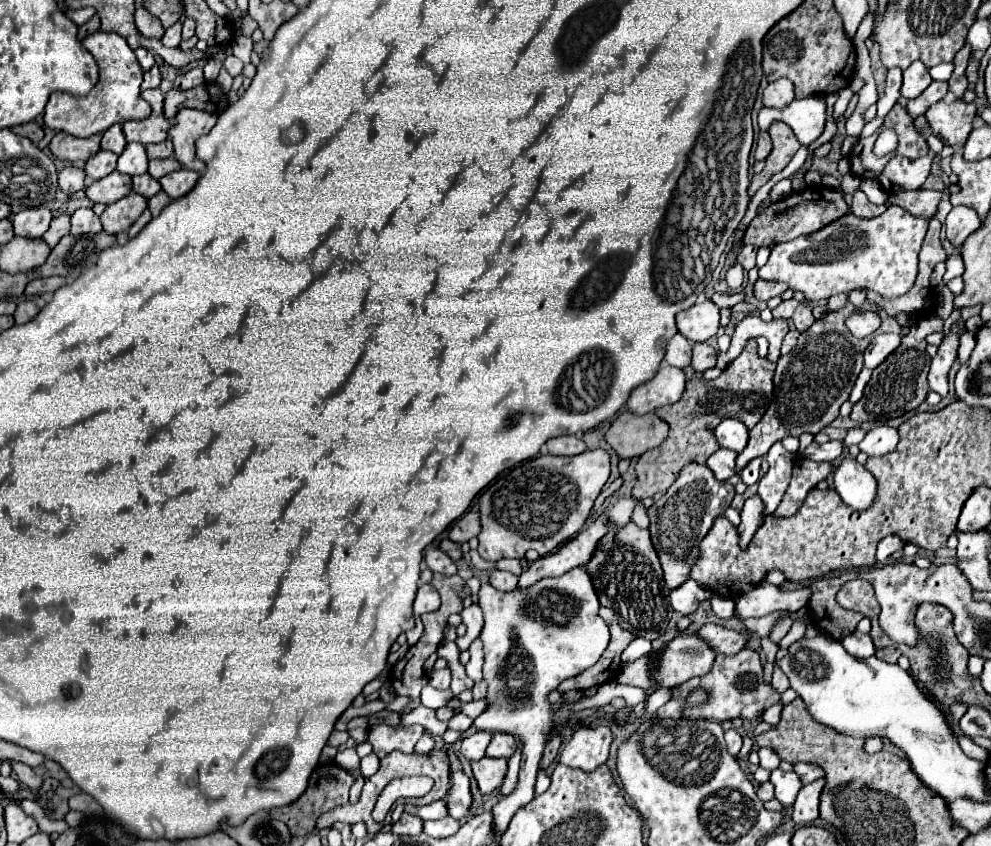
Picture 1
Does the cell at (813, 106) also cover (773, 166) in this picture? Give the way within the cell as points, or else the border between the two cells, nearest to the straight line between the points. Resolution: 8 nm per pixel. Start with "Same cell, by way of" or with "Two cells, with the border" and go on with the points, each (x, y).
Two cells, with the border (769, 131), (769, 128), (775, 122), (785, 123), (794, 130), (801, 146)

